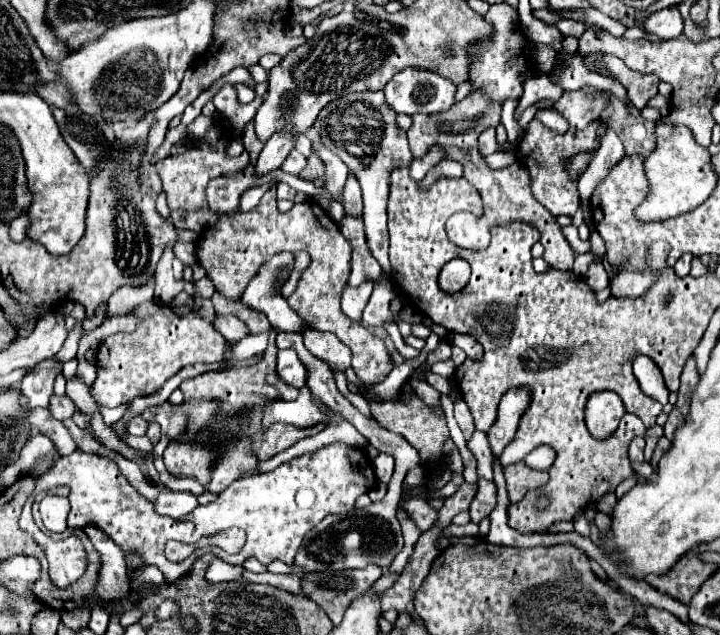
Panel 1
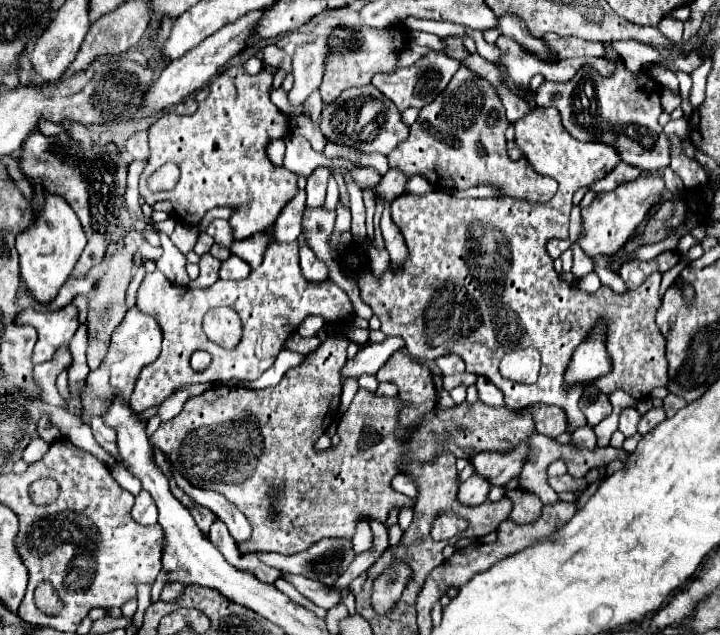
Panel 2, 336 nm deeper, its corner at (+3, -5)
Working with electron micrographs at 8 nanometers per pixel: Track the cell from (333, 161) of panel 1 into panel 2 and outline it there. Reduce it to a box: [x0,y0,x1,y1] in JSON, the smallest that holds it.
[304,90,323,124]

